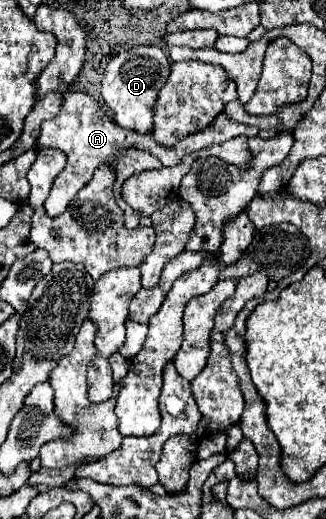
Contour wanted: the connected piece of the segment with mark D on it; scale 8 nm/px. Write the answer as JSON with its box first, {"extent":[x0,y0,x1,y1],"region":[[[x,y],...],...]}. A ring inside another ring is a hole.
{"extent":[101,45,171,133],"region":[[[151,45],[151,47],[133,47],[129,51],[123,51],[119,55],[115,55],[107,69],[105,69],[105,77],[101,83],[101,95],[107,103],[107,107],[113,111],[113,119],[119,127],[135,131],[135,133],[149,133],[151,131],[151,121],[153,121],[153,113],[151,113],[151,105],[157,99],[159,89],[167,83],[171,65],[167,55]]]}

